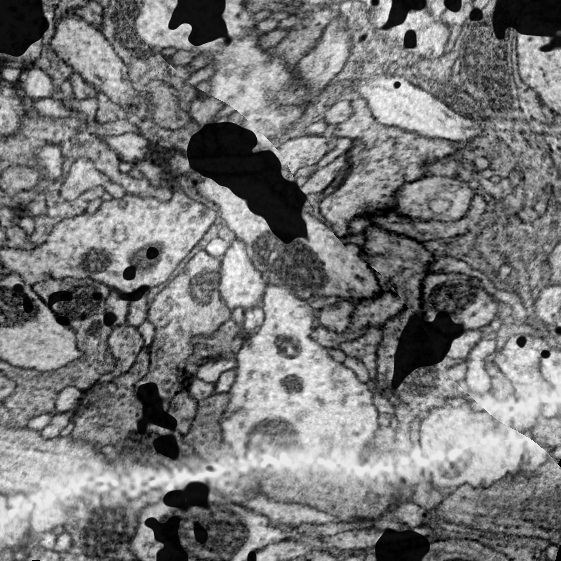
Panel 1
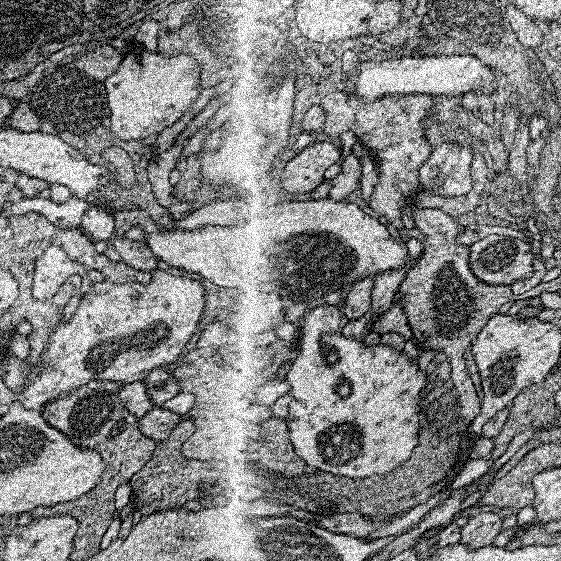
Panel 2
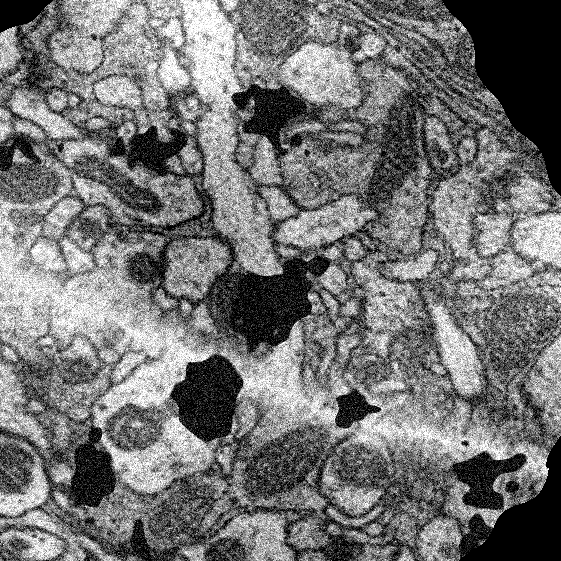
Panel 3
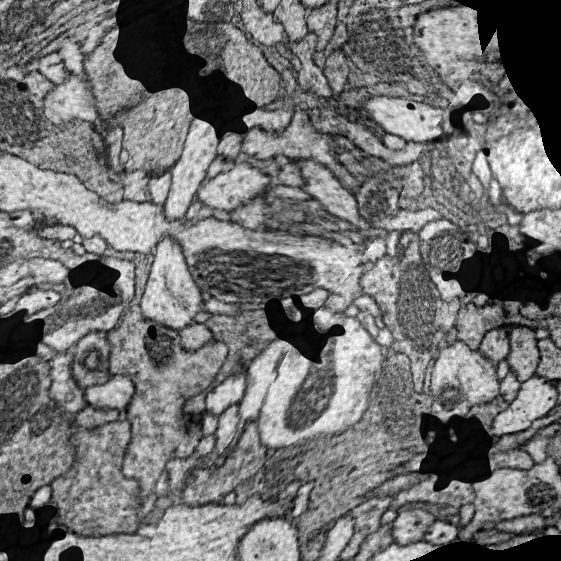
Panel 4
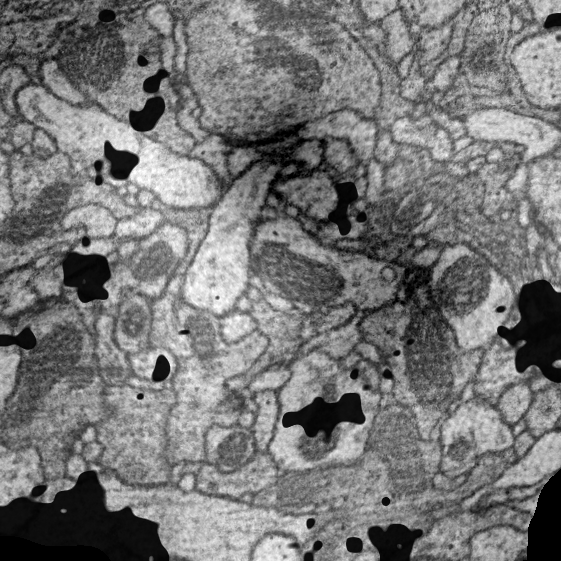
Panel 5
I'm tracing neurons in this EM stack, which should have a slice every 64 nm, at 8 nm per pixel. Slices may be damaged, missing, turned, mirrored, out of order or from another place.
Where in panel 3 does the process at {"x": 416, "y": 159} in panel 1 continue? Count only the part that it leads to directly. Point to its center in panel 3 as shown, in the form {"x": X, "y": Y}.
{"x": 390, "y": 309}

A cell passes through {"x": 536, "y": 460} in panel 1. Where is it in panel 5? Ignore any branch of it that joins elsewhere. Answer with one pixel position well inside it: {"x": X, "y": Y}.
{"x": 523, "y": 444}

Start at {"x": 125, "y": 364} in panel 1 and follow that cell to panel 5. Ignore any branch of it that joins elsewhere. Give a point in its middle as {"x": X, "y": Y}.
{"x": 136, "y": 383}

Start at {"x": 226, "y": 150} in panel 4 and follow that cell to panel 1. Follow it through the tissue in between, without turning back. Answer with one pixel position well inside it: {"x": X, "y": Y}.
{"x": 339, "y": 113}

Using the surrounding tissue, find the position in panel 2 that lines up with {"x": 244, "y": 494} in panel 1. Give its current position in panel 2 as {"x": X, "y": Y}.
{"x": 321, "y": 515}

